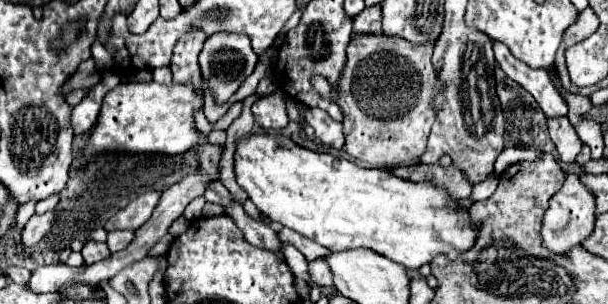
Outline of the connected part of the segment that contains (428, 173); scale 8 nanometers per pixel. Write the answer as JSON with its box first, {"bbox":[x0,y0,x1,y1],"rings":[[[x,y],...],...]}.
{"bbox":[393,163,473,199],"rings":[[[439,163],[435,165],[405,165],[399,167],[397,171],[393,171],[397,177],[403,177],[407,181],[435,181],[437,185],[445,187],[449,193],[453,193],[453,197],[457,199],[469,199],[473,183],[465,177],[465,173],[461,169],[455,169],[453,165],[449,167],[441,167]]]}

